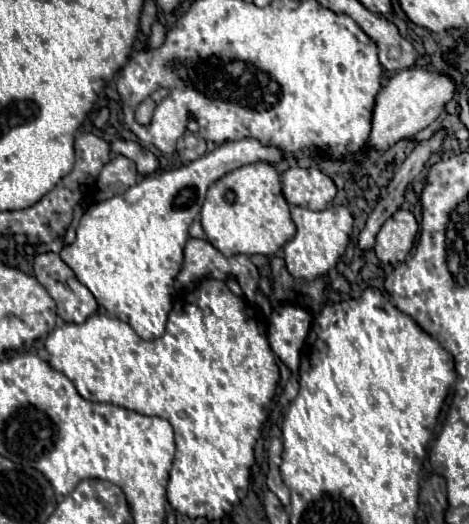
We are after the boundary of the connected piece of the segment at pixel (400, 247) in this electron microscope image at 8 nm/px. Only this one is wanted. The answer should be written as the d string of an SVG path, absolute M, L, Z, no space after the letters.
M396 211L376 235L374 253L382 263L402 263L410 253L418 233L418 223L410 211Z

